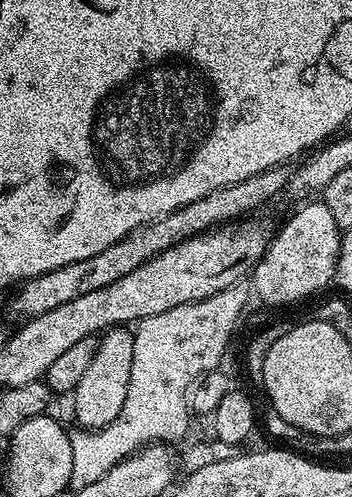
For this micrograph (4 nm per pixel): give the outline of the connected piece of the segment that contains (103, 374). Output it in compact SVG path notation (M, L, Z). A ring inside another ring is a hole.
M114 326L98 339L95 358L91 358L83 378L79 378L79 386L71 393L73 416L82 429L103 429L120 414L131 381L134 353L134 333L128 327Z

